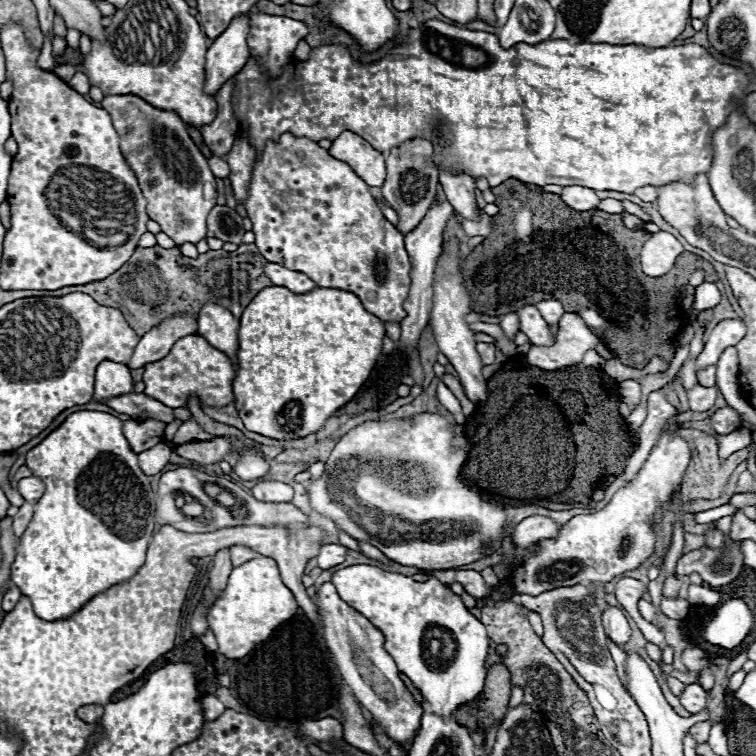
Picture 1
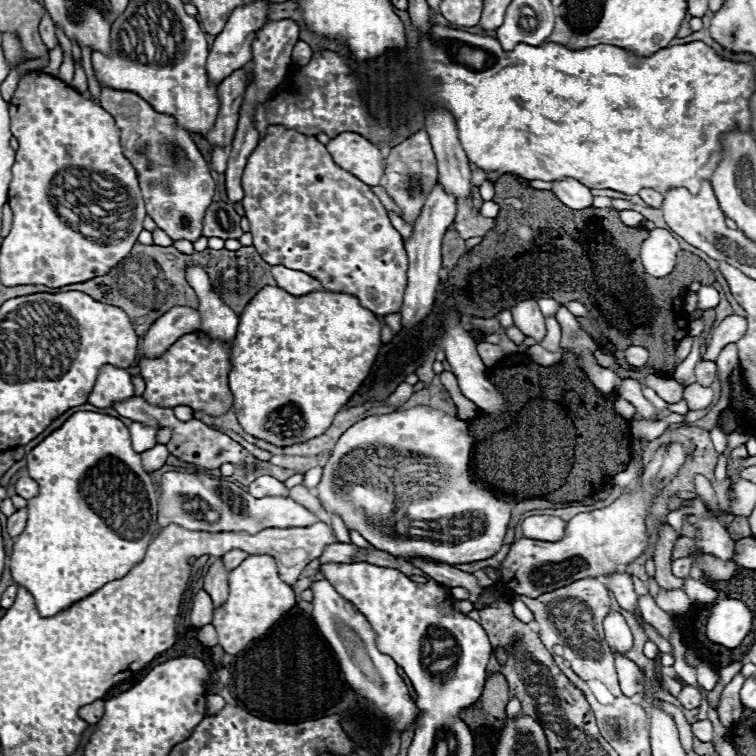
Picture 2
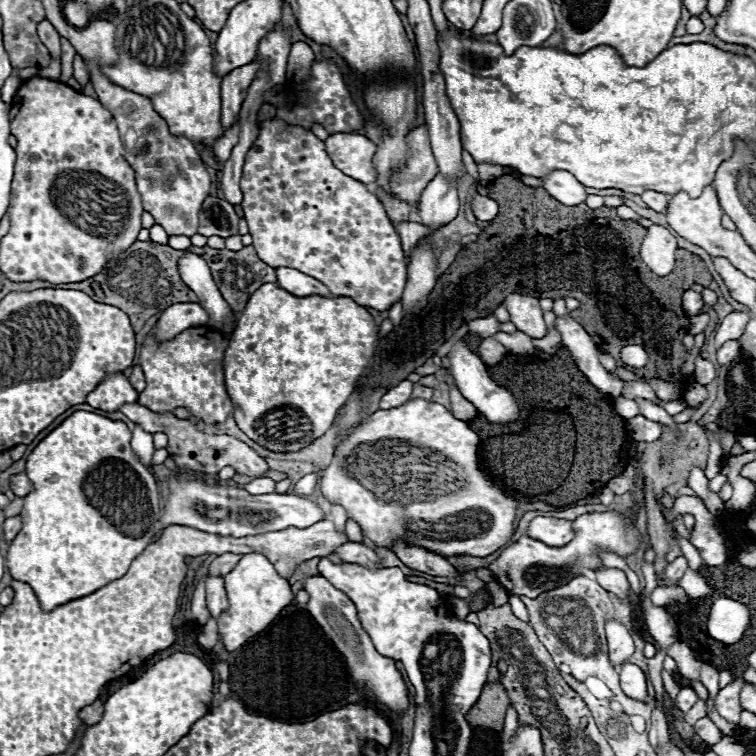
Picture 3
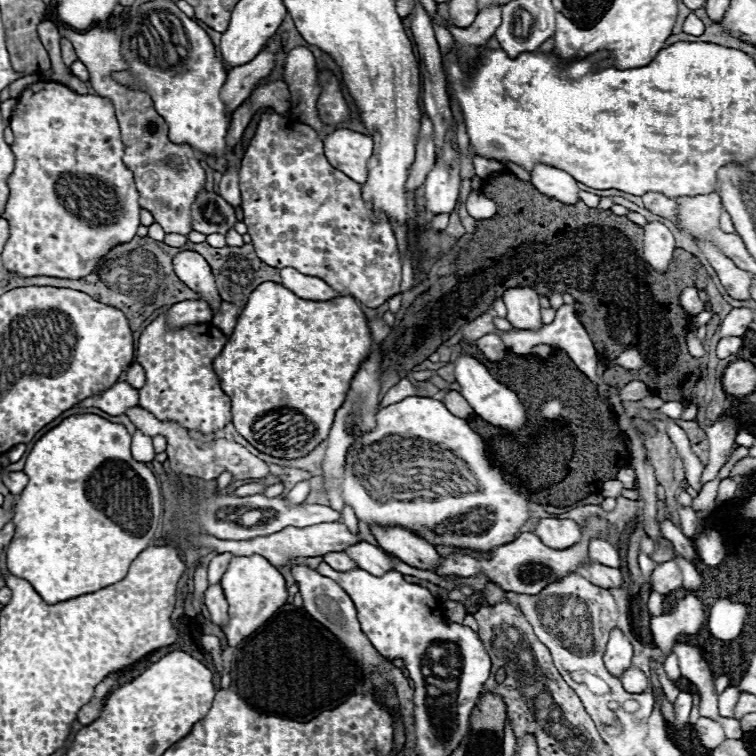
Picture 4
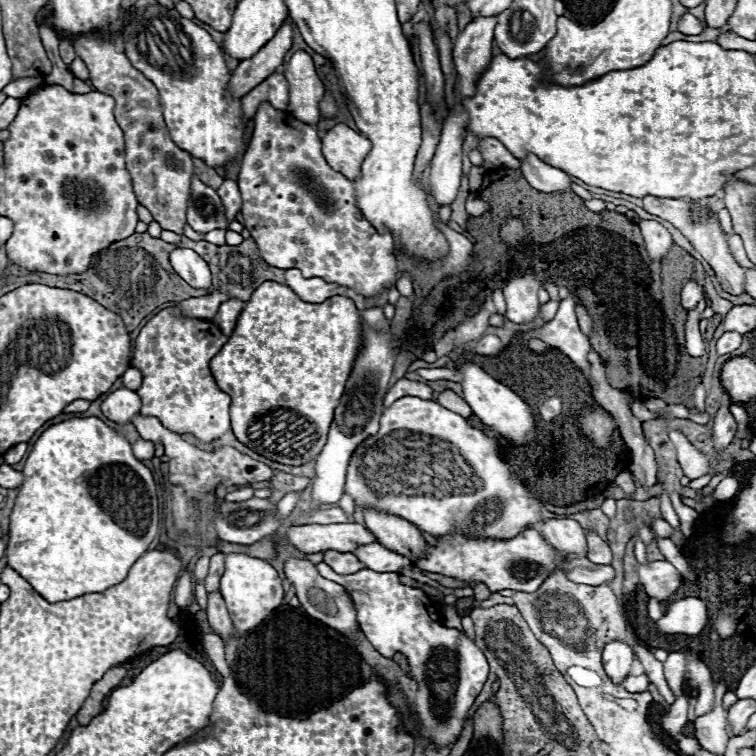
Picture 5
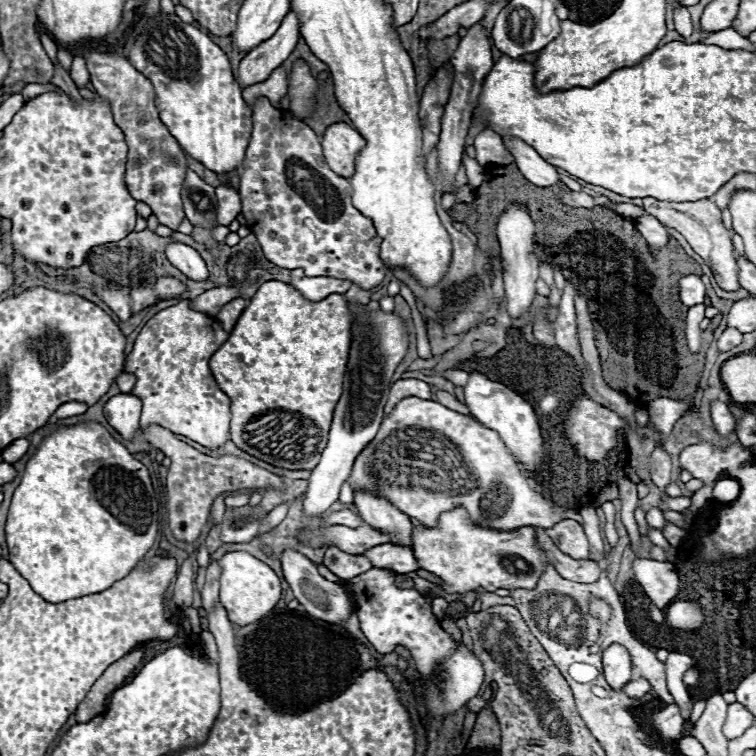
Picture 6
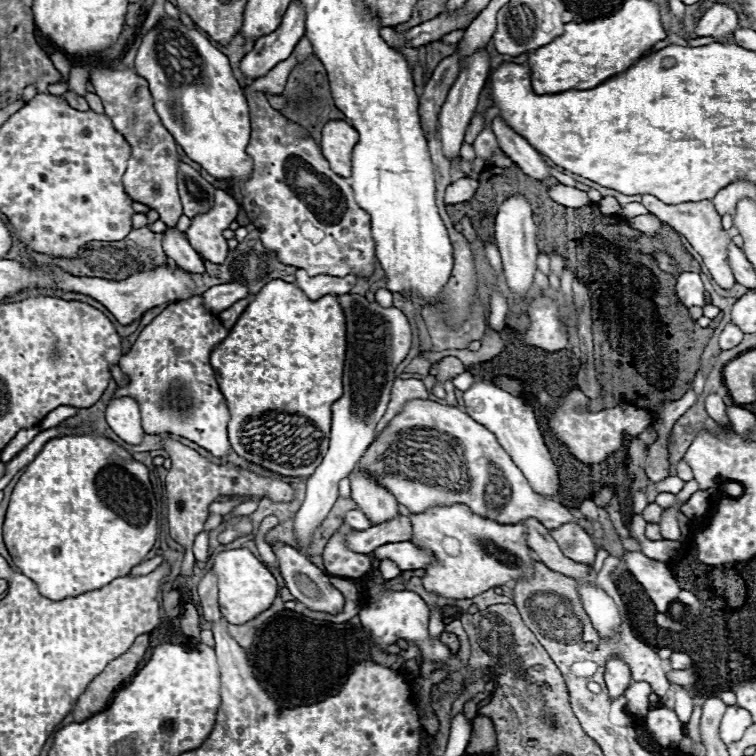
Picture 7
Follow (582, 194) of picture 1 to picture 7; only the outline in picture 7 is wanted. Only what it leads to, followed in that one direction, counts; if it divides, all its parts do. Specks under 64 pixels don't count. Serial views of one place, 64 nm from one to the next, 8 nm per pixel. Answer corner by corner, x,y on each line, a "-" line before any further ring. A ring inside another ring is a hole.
494,118
492,120
492,130
498,138
498,144
502,148
502,152
514,162
518,164
518,168
534,178
534,180
546,180
550,178
550,166
544,162
544,158
538,154
536,148
532,148
522,136
518,136
512,128
508,128
502,120

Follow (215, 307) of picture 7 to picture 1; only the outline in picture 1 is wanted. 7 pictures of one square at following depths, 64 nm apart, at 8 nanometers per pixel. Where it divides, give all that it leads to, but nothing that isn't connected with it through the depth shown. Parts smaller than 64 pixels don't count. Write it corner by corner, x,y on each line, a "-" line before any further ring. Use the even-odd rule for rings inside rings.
176,314
164,320
160,326
152,328
148,334
140,338
128,362
128,368
136,370
136,368
146,366
148,362
156,362
164,358
176,340
180,340
182,336
194,334
194,332
196,332
196,320
190,318
188,314

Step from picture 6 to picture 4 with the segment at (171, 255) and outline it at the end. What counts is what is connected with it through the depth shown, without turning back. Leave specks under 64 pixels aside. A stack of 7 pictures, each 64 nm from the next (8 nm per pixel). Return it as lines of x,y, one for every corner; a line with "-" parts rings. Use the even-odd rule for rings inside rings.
184,250
180,254
174,256
174,270
178,274
178,278
192,288
194,292
200,294
200,298
204,298
204,302
208,302
212,306
212,312
218,314
220,306
222,306
222,298
216,290
214,284
214,276
210,272
208,262
192,250

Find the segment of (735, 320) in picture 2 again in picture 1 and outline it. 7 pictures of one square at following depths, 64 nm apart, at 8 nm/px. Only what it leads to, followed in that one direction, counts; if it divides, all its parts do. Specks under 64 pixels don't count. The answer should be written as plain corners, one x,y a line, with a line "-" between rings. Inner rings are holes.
722,320
712,332
708,342
704,344
702,354
696,358
696,372
714,366
720,358
720,354
728,348
728,346
736,346
736,342
740,342
740,338
744,338
746,334
746,326
742,320

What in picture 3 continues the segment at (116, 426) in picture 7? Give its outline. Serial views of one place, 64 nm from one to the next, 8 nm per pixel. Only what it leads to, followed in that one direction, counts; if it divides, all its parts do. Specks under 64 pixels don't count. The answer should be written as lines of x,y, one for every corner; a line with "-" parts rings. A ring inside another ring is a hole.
122,372
116,374
106,374
102,382
92,390
86,398
86,404
106,410
106,412
116,412
122,404
136,402
138,394
128,382
128,378

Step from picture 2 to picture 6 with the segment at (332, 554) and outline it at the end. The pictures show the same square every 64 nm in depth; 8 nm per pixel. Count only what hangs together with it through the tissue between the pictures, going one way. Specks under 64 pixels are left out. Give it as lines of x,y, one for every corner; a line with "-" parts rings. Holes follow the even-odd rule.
380,544
380,546
368,548
366,552
362,552
362,556
370,560
372,568
394,570
396,574
408,574
408,572
418,570
418,562
414,558
414,552
408,546

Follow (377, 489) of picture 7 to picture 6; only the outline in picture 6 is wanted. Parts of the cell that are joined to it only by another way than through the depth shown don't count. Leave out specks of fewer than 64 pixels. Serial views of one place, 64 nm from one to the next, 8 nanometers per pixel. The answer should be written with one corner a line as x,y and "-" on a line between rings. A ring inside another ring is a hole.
356,492
354,504
368,526
384,530
384,534
392,534
392,542
396,542
396,546
412,546
412,520
396,510
388,500
368,492

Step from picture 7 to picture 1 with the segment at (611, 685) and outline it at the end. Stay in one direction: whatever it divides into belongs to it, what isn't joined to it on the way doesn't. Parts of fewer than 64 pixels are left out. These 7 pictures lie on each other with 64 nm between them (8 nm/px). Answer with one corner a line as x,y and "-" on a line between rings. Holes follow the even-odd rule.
606,604
604,612
602,612
602,624
604,624
606,634
618,646
624,646
630,640
630,626
628,626
628,620
620,608

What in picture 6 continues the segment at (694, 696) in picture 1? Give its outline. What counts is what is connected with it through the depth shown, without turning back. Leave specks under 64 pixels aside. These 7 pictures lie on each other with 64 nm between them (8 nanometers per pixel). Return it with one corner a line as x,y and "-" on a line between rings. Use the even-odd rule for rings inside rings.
670,704
664,710
652,714
652,724
666,740
680,740
682,730
684,730
684,722
686,720
682,718
682,712
676,704

